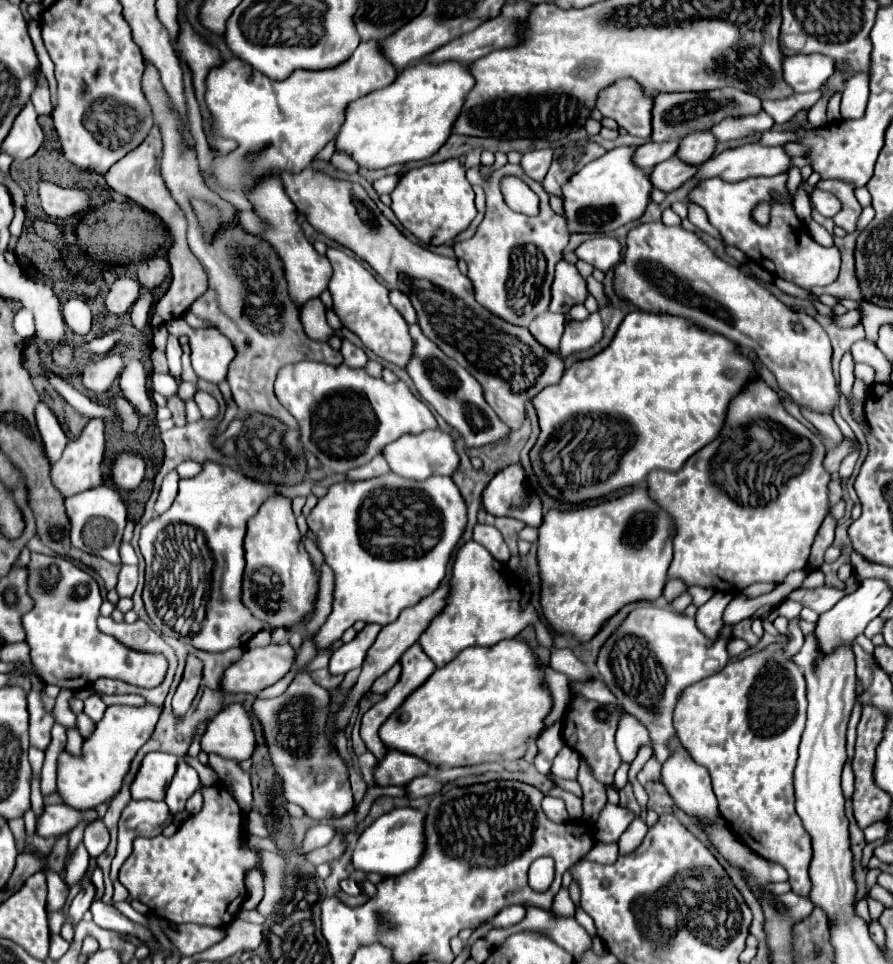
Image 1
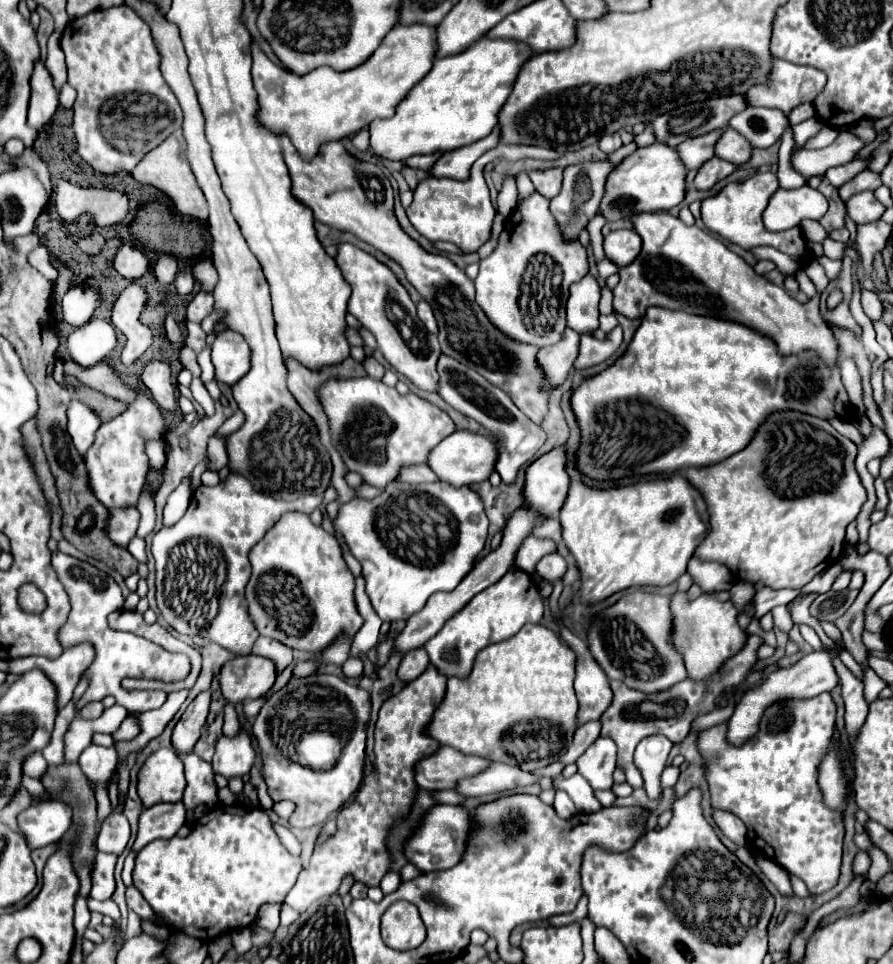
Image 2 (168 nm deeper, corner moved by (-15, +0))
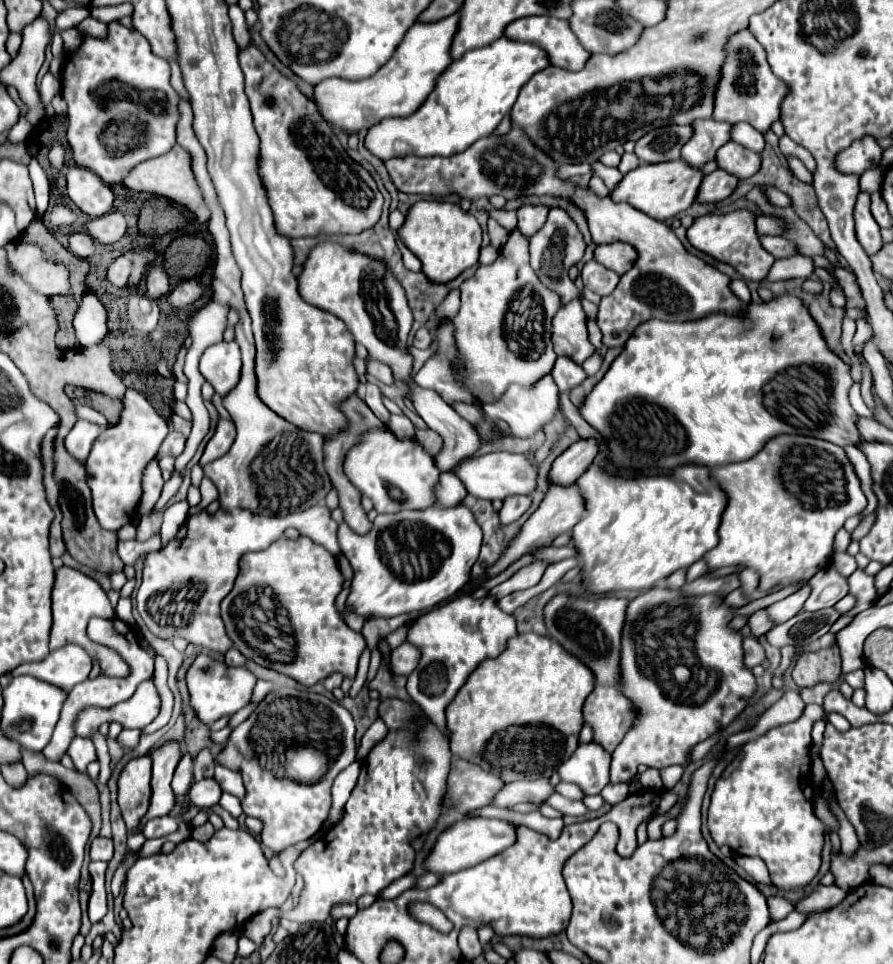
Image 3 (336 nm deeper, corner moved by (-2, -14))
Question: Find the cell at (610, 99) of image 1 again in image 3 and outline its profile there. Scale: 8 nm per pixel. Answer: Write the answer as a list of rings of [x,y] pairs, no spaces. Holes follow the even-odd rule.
[[[624,154],[624,156],[622,156],[622,162],[620,162],[620,166],[618,166],[618,170],[620,170],[622,174],[626,174],[626,172],[638,168],[638,164],[640,164],[640,160],[638,160],[636,154]]]

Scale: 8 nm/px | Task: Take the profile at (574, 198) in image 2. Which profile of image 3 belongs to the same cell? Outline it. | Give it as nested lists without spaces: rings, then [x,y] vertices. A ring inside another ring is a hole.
[[[552,208],[546,224],[530,238],[530,264],[532,264],[534,272],[538,274],[538,278],[542,280],[544,286],[550,286],[550,290],[556,290],[558,294],[562,294],[564,304],[570,302],[570,298],[580,296],[580,292],[568,278],[568,268],[584,256],[584,250],[586,250],[586,242],[584,242],[582,232],[578,230],[578,226],[570,218],[570,214],[562,208]]]

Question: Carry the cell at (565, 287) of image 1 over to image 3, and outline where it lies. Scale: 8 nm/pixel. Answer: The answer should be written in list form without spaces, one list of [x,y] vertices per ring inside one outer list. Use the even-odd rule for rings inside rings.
[[[574,298],[556,312],[552,320],[552,342],[558,356],[566,354],[578,364],[594,352],[594,346],[588,340],[586,316],[580,298]]]

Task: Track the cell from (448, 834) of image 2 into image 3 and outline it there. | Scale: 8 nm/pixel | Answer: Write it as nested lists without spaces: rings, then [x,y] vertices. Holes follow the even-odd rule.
[[[462,818],[460,822],[446,828],[428,858],[424,860],[424,868],[436,876],[448,876],[458,870],[476,866],[478,862],[484,862],[486,858],[502,852],[506,846],[514,842],[514,826],[504,820],[490,820],[490,818]]]

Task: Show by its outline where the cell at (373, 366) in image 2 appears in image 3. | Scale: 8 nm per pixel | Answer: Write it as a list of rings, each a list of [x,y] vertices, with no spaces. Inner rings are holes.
[[[372,382],[366,384],[366,398],[364,398],[364,402],[366,402],[366,406],[368,406],[384,424],[388,422],[390,412],[384,408],[384,404],[382,404],[382,392],[380,392],[380,388],[378,388],[376,384],[372,384]]]

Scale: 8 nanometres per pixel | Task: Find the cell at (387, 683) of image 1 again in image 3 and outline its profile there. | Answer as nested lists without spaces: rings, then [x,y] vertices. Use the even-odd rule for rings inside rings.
[[[408,642],[400,644],[396,650],[390,652],[390,668],[394,676],[410,676],[420,662],[420,652],[410,646]]]

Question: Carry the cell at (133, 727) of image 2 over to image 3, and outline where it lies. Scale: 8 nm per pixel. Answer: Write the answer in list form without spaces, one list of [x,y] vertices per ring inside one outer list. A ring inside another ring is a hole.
[[[122,730],[120,736],[116,738],[116,742],[124,748],[134,748],[138,744],[138,738],[140,738],[138,730]]]

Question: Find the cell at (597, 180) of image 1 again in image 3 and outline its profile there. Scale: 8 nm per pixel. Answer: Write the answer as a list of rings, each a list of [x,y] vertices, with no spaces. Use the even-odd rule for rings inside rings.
[[[682,160],[674,162],[660,162],[660,164],[640,164],[638,168],[630,170],[618,186],[610,192],[610,198],[614,202],[626,202],[640,212],[652,216],[654,220],[668,220],[674,218],[676,214],[684,212],[696,198],[698,186],[702,182],[704,174],[698,168],[686,166]]]

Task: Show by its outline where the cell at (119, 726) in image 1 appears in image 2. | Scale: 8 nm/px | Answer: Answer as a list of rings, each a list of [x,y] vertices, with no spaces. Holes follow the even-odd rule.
[[[189,690],[171,692],[169,698],[167,698],[167,702],[165,702],[161,708],[149,710],[149,712],[143,712],[143,714],[135,714],[135,716],[139,718],[139,722],[141,722],[141,732],[139,732],[139,736],[137,736],[135,740],[131,740],[131,742],[117,742],[117,744],[115,744],[117,754],[123,758],[123,756],[127,756],[129,752],[139,752],[141,748],[145,748],[145,744],[147,744],[149,740],[157,738],[157,736],[165,730],[165,726],[171,722],[171,718],[177,714],[177,710],[179,710],[181,704],[185,702],[187,694],[189,694]]]

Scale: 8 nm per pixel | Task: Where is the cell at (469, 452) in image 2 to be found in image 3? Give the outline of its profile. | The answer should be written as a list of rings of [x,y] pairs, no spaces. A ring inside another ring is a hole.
[[[492,452],[484,456],[472,456],[462,460],[450,472],[456,478],[460,478],[468,494],[476,498],[484,498],[484,500],[494,500],[494,498],[502,500],[510,494],[530,494],[536,484],[534,482],[536,468],[530,466],[522,454],[510,454],[510,452]]]

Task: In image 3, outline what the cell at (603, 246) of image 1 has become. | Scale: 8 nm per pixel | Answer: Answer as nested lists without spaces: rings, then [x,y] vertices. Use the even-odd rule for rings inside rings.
[[[624,242],[600,244],[594,250],[594,260],[622,276],[632,268],[632,264],[636,260],[636,252],[630,244],[624,244]]]

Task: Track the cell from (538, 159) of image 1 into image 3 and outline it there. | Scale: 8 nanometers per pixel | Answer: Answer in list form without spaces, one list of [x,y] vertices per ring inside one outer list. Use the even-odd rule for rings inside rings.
[[[538,204],[538,206],[522,206],[518,210],[518,228],[522,230],[522,234],[526,236],[532,236],[540,226],[542,222],[546,222],[546,214],[548,214],[548,206],[544,204]]]

